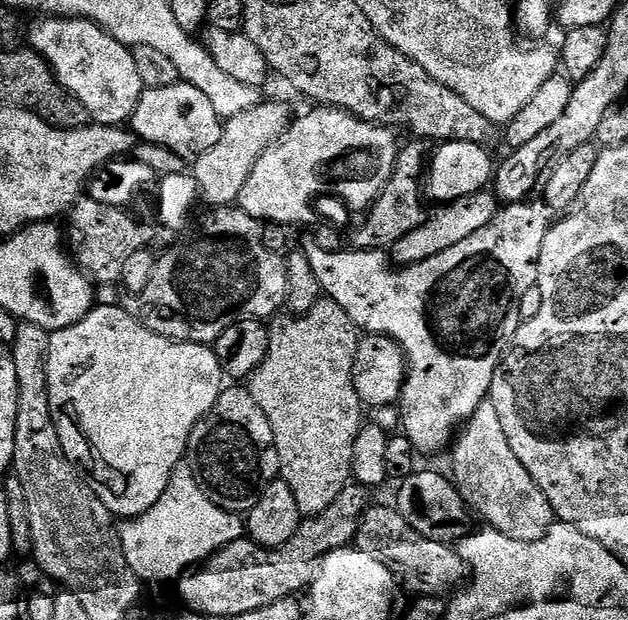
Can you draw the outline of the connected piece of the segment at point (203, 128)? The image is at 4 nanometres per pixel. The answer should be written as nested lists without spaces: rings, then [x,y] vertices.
[[[186,83],[160,89],[144,89],[135,113],[129,122],[130,132],[148,145],[160,145],[173,151],[184,162],[191,163],[216,147],[221,139],[224,122],[213,111],[213,103],[202,91]]]

